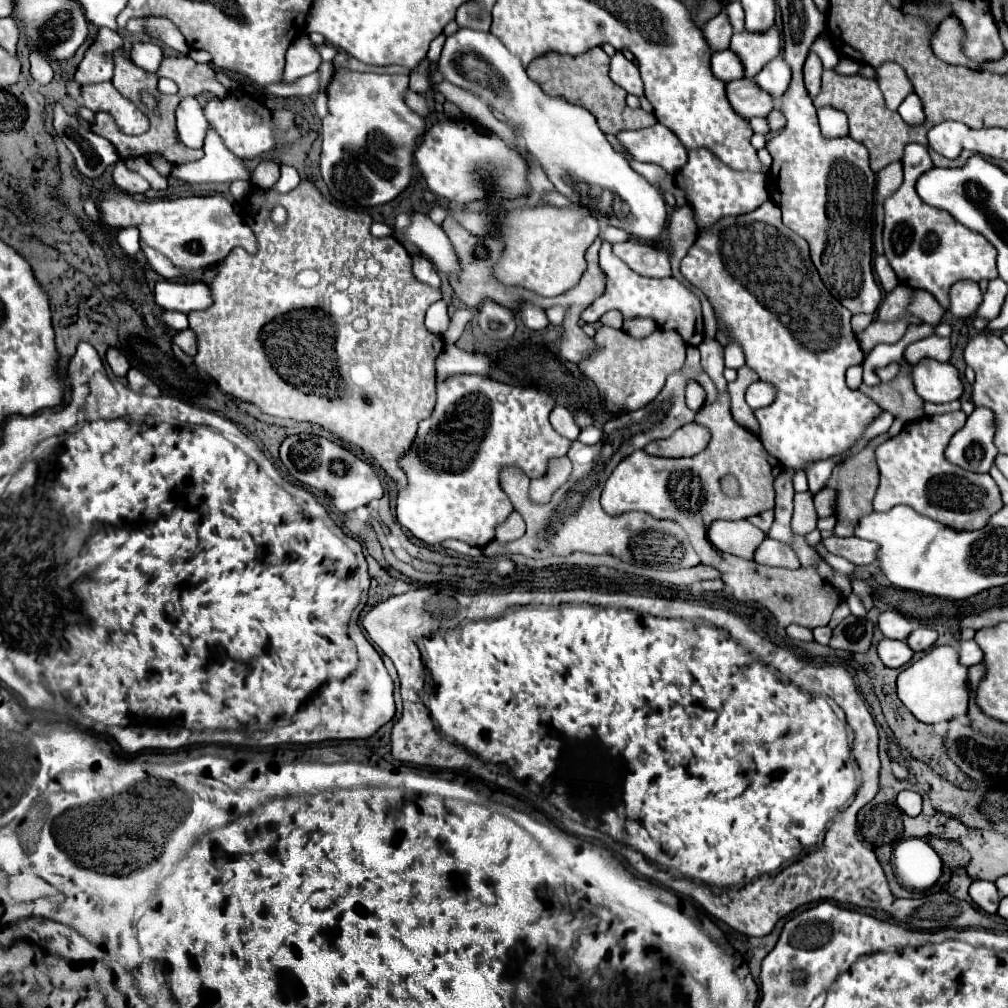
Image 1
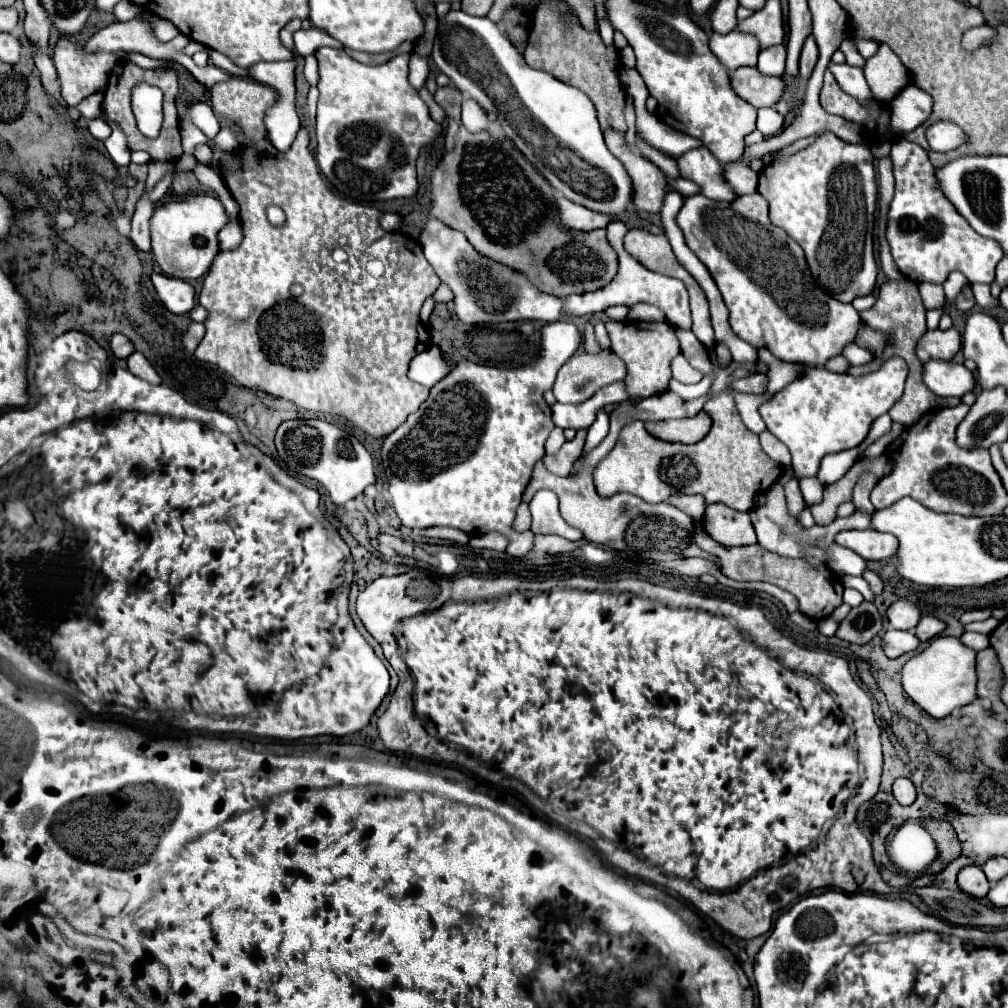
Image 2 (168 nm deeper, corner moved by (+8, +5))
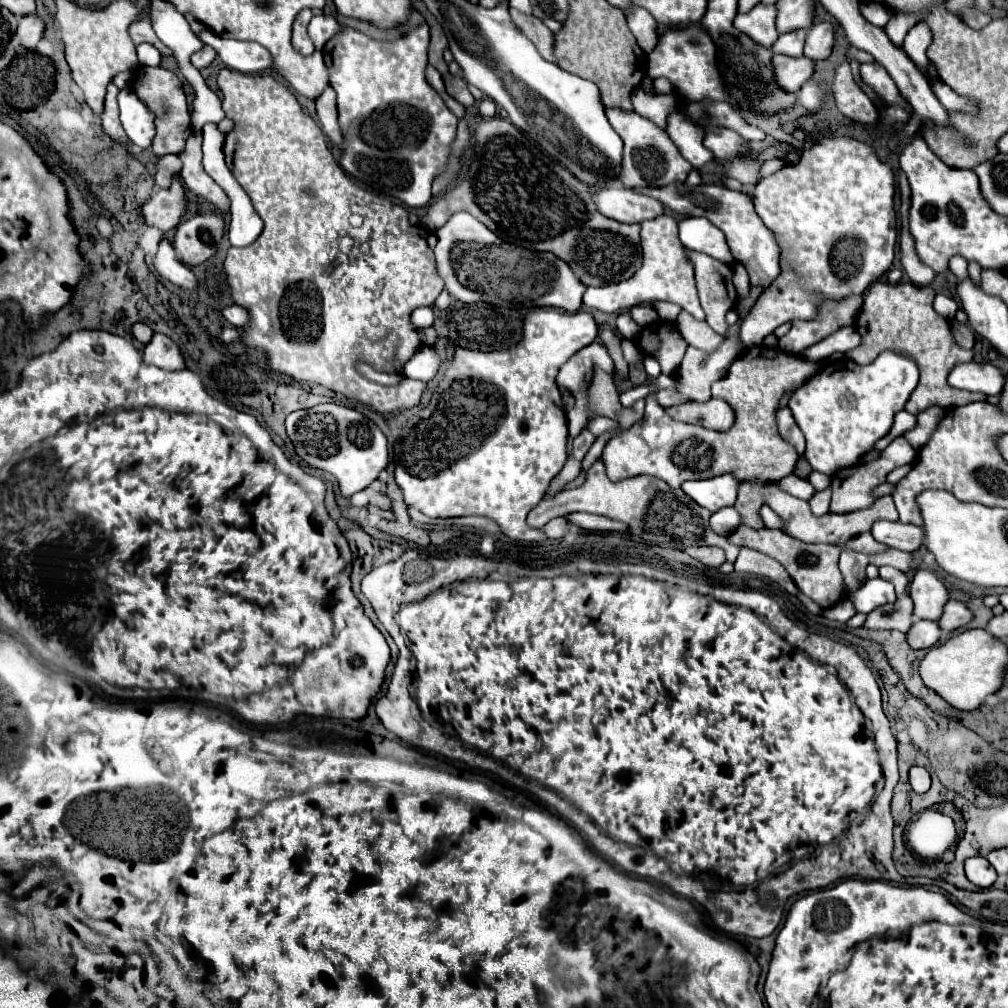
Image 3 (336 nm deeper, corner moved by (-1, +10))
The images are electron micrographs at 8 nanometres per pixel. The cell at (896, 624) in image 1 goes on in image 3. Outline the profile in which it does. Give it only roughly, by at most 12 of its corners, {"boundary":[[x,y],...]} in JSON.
{"boundary":[[918,570],[910,584],[914,616],[938,620],[948,590],[936,574]]}

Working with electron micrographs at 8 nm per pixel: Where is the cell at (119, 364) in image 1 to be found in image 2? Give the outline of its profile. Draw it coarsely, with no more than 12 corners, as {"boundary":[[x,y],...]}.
{"boundary":[[121,333],[111,337],[113,357],[127,359],[135,351],[131,341]]}

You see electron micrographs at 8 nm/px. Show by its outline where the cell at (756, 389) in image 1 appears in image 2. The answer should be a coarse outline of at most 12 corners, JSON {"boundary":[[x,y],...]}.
{"boundary":[[759,349],[759,361],[767,365],[765,393],[775,395],[799,375],[797,365]]}

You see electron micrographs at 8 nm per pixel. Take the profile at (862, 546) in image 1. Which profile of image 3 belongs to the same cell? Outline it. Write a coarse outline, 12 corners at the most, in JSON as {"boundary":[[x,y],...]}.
{"boundary":[[880,520],[872,536],[904,552],[924,542],[924,528]]}

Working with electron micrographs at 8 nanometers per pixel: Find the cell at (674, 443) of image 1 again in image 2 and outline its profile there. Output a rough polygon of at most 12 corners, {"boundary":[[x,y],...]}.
{"boundary":[[705,411],[691,419],[649,421],[665,443],[697,443],[711,427]]}

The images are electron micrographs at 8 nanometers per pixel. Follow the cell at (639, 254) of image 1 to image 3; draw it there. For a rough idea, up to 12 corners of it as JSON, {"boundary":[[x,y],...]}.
{"boundary":[[700,252],[694,260],[706,322],[726,334],[738,292],[730,264]]}

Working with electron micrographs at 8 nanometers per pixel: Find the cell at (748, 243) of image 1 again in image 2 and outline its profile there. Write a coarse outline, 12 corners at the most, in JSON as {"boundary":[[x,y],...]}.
{"boundary":[[759,193],[677,225],[733,333],[803,373],[759,407],[799,479],[857,447],[905,361],[825,363],[861,323]]}

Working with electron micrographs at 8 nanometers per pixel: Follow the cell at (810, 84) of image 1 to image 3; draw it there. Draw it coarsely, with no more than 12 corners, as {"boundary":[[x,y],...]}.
{"boundary":[[832,22],[808,30],[804,56],[824,60],[834,42]]}

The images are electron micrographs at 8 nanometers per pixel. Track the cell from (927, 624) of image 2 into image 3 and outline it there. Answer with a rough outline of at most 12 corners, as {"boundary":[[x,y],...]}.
{"boundary":[[948,600],[938,620],[952,632],[972,620],[972,612],[958,600]]}

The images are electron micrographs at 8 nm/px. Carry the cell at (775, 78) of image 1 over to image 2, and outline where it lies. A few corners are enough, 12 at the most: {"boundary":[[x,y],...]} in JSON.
{"boundary":[[785,45],[759,53],[757,69],[763,75],[783,77]]}

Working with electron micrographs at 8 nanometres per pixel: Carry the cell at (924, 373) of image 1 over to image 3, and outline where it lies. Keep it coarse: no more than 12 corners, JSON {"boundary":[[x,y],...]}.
{"boundary":[[964,362],[952,368],[948,384],[998,396],[1004,374],[994,364]]}

